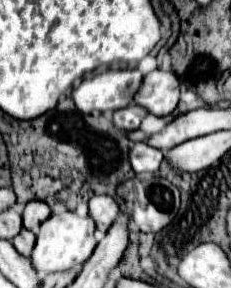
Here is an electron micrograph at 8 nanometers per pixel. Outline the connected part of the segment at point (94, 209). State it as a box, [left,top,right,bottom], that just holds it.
[89,196,119,232]

